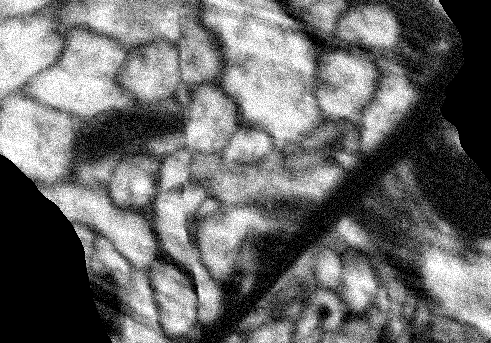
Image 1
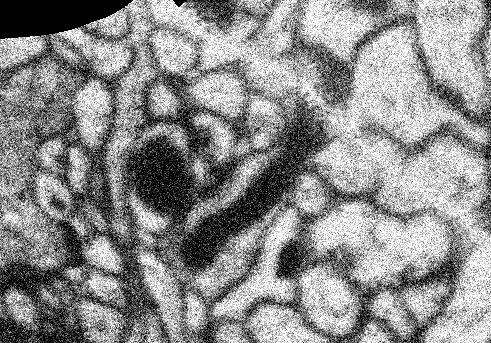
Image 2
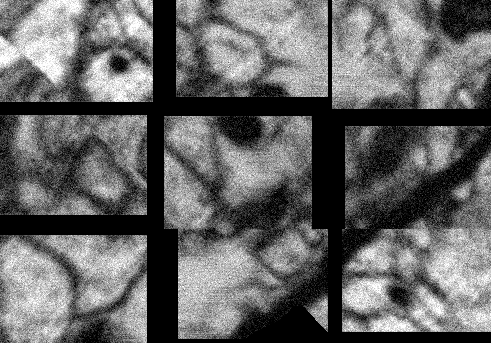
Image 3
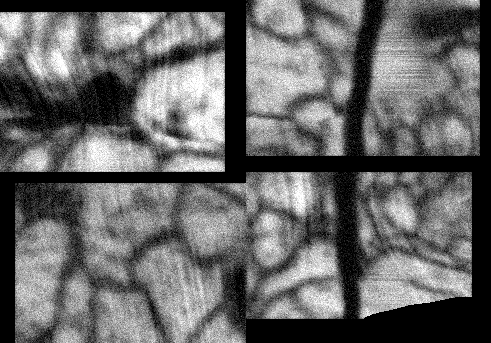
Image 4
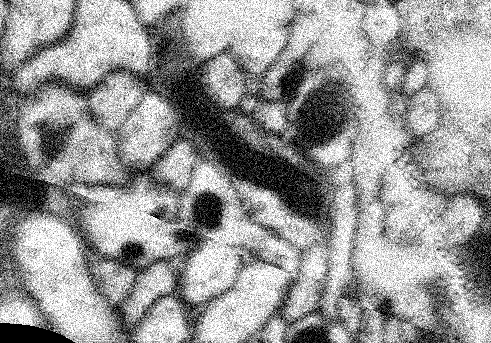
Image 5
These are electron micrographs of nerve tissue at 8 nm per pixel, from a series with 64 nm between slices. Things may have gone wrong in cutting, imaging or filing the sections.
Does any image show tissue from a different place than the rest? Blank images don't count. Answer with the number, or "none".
none

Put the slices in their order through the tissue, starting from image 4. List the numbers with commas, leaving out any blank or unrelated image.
4, 1, 2, 5, 3

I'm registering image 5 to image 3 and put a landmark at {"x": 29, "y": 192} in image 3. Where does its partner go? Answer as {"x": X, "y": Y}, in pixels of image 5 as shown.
{"x": 34, "y": 96}

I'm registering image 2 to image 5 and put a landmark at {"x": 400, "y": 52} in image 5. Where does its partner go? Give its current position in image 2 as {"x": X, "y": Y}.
{"x": 67, "y": 133}

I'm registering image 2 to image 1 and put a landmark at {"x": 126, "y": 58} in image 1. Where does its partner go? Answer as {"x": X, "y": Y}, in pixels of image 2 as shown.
{"x": 399, "y": 135}

